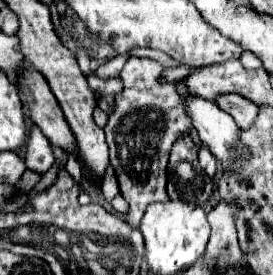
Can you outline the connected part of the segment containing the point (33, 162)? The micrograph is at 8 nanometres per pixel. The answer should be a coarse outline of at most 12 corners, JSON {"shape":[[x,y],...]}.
{"shape":[[35,124],[29,130],[27,170],[47,172],[55,164],[51,144]]}

